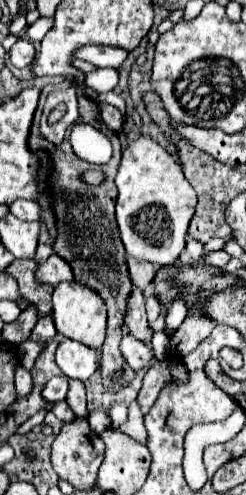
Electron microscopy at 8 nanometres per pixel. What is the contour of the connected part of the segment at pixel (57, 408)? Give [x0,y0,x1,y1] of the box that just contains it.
[52,401,74,421]

